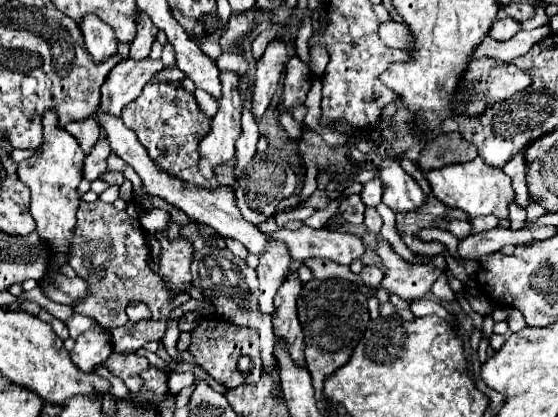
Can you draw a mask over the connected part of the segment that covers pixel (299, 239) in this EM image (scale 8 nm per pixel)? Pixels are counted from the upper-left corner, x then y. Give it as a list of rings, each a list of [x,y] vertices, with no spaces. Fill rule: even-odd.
[[[282,227],[270,237],[286,241],[290,249],[292,259],[285,280],[296,273],[301,263],[308,257],[324,257],[340,265],[350,265],[352,261],[360,259],[366,251],[362,237],[346,231],[328,231],[328,229],[316,231],[310,227],[288,231]]]

